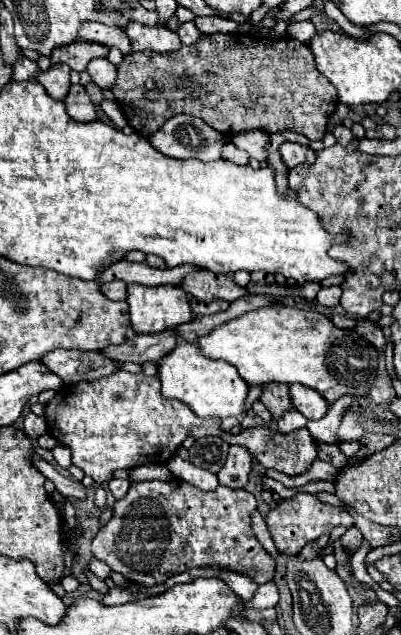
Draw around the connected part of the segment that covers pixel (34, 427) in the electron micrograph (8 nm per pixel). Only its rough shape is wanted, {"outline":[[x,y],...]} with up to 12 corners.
{"outline":[[27,413],[23,429],[31,439],[47,433],[43,417]]}

